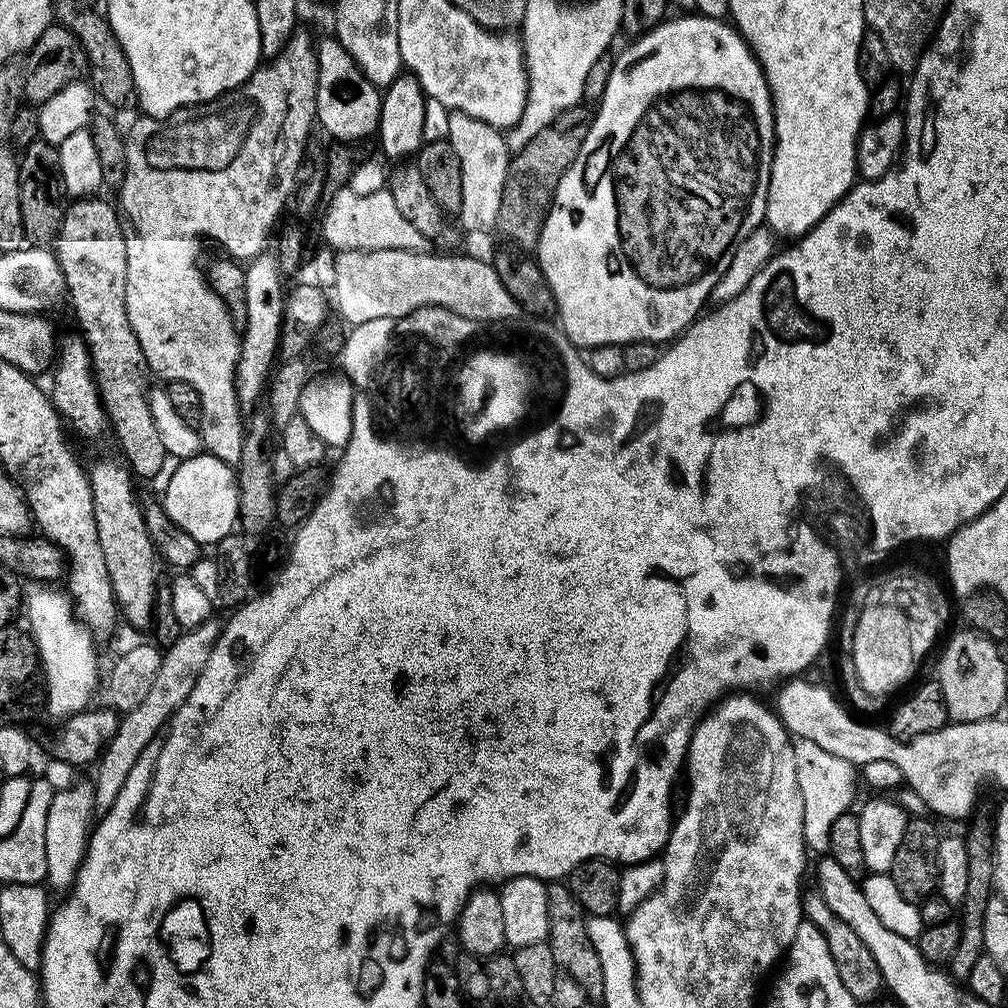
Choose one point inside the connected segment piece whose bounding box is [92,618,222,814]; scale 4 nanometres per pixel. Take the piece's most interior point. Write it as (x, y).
(182, 661)

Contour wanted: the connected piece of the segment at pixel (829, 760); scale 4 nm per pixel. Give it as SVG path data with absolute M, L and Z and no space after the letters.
M794 738L792 749L794 770L799 792L802 794L804 843L811 853L829 853L829 834L834 819L853 807L854 782L858 780L856 766L846 762L844 758L827 753L822 746L815 745L810 739Z

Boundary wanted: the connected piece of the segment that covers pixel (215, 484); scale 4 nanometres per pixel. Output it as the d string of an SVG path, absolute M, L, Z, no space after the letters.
M199 454L177 463L170 486L162 490L162 507L173 528L197 537L201 545L215 546L237 527L239 494L237 473L233 467L213 456Z

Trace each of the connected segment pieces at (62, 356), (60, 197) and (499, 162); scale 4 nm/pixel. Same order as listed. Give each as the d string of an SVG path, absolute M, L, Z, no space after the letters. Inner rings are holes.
M79 335L68 336L65 340L63 337L51 376L51 402L71 431L73 428L84 440L96 440L103 432L109 431L108 415L104 412L103 402L100 401L100 391L96 389L96 377L92 371L92 356L88 352L88 345Z
M42 139L31 140L29 144L23 145L19 158L19 178L21 179L19 192L24 235L29 241L44 246L55 241L70 203L70 197L62 178L62 162L58 158L58 147Z
M452 112L447 140L454 146L458 162L462 162L462 206L458 213L459 227L465 233L484 232L487 228L495 229L498 206L502 206L502 190L506 186L510 159L505 133L478 118L470 118L470 114L465 112Z

